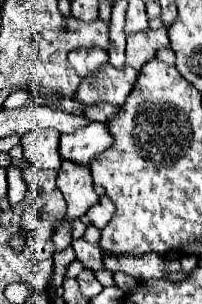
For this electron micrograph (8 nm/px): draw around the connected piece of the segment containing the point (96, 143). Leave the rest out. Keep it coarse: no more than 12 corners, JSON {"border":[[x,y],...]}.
{"border":[[106,123],[60,137],[60,157],[88,165],[112,145]]}

